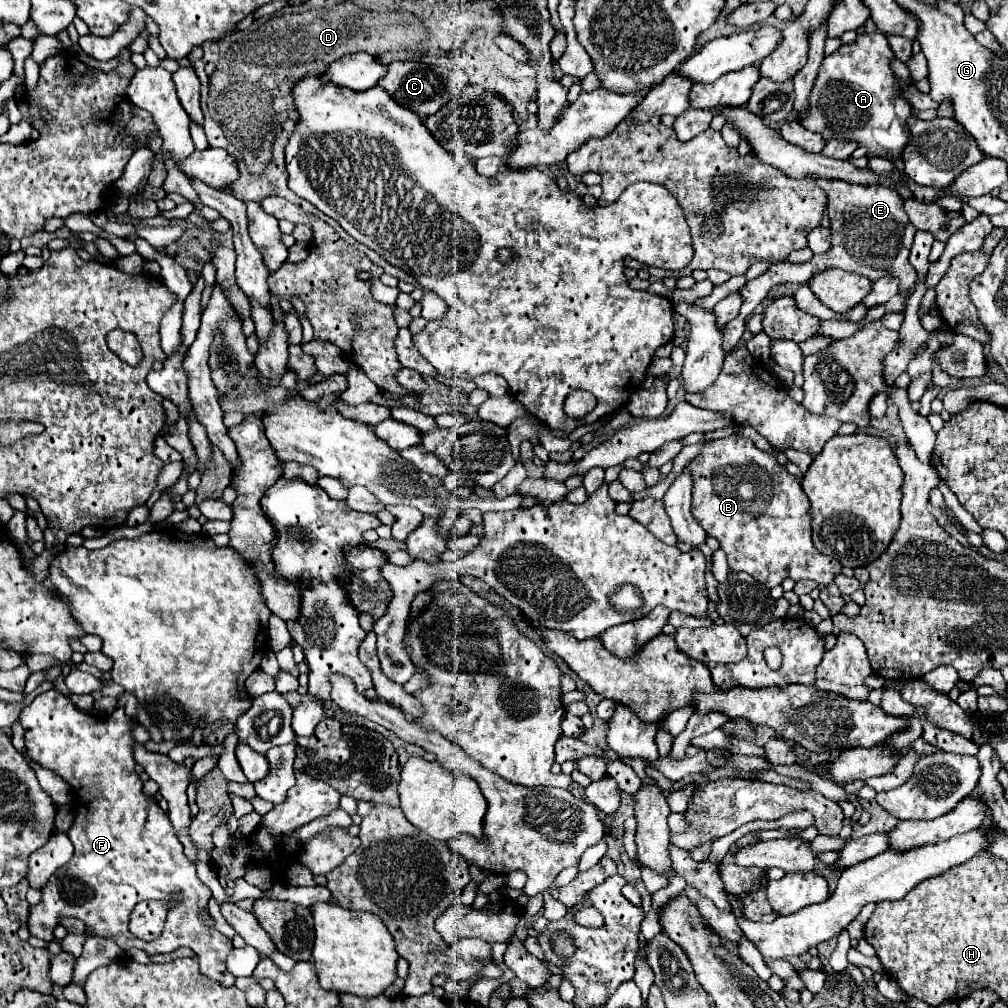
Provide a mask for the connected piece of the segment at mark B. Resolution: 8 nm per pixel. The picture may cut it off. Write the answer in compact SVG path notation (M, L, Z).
M733 435L707 441L699 455L687 463L687 469L693 475L693 515L707 535L719 539L733 571L745 571L769 589L781 585L783 579L813 579L819 585L829 585L841 573L841 563L833 557L825 559L811 543L809 501L797 477L789 475L773 455L757 449L751 439Z

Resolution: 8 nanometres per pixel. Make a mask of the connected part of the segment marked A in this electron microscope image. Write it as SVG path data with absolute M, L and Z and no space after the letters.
M865 33L849 45L841 45L835 53L825 55L815 79L815 91L809 101L801 125L821 133L825 139L841 137L867 147L873 157L901 157L907 141L907 117L911 103L901 97L901 87L889 67L893 51L883 33Z

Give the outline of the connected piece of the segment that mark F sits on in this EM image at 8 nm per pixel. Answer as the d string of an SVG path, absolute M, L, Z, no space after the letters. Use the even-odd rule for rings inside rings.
M49 689L33 699L33 703L21 713L19 723L25 729L25 745L29 755L39 765L61 775L73 787L79 799L75 821L71 829L67 831L69 839L75 845L75 855L65 867L57 869L57 873L49 877L49 881L41 889L43 893L41 901L29 909L29 921L27 921L29 933L33 937L53 941L55 935L47 931L53 931L63 917L77 917L85 921L85 925L95 935L113 939L123 951L137 947L145 951L147 955L155 955L155 953L169 953L179 947L189 947L199 957L203 975L207 975L209 979L225 987L231 987L235 983L235 977L225 967L225 957L233 949L231 939L227 939L217 929L207 925L207 921L201 917L207 913L211 889L199 881L195 863L189 861L187 855L183 853L183 845L175 837L173 827L169 825L167 813L153 799L147 799L143 795L143 781L135 773L135 757L133 757L135 739L131 735L135 719L125 715L121 707L115 709L111 715L81 713L71 703L71 699L63 697L55 689ZM143 899L163 899L169 903L165 929L151 943L137 939L133 933L129 933L129 927L127 927L133 907Z

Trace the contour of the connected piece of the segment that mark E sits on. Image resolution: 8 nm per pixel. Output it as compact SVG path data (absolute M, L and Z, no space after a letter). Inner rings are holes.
M817 181L817 183L821 189L825 189L825 193L829 197L827 213L829 213L831 233L833 233L831 249L823 255L813 255L811 261L801 263L801 265L793 265L787 261L773 263L767 273L749 281L739 291L743 297L739 317L735 317L725 326L723 335L725 353L733 351L733 347L739 343L739 339L745 331L745 319L767 297L769 289L777 283L807 283L809 277L813 277L813 273L821 273L825 269L839 267L843 271L859 273L869 279L893 275L901 281L901 285L899 285L901 293L907 293L915 285L917 273L915 273L913 265L909 263L909 249L913 245L913 237L917 233L917 227L907 219L901 195L893 189L887 189L887 187L849 185L845 181Z

